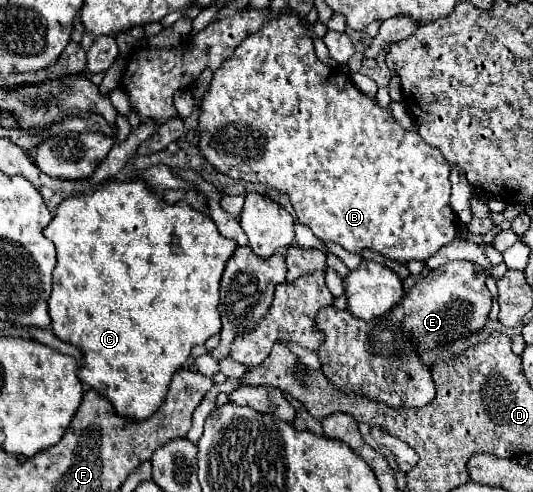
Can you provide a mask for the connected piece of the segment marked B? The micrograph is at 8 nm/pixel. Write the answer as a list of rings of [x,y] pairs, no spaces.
[[[283,16],[275,22],[269,22],[263,26],[257,34],[247,36],[235,52],[221,64],[219,70],[215,70],[211,86],[201,102],[201,116],[199,116],[199,150],[201,154],[223,174],[229,174],[231,178],[245,180],[245,182],[261,182],[265,186],[273,186],[279,192],[289,194],[291,204],[297,212],[297,218],[301,224],[307,224],[317,238],[321,240],[333,240],[341,244],[349,252],[359,252],[363,248],[375,250],[387,258],[407,262],[407,260],[423,260],[427,262],[443,244],[451,242],[457,234],[459,220],[455,218],[455,212],[449,206],[451,196],[451,184],[449,184],[449,164],[443,158],[443,154],[429,146],[417,132],[409,132],[399,126],[399,122],[393,118],[391,108],[381,108],[375,100],[375,96],[367,96],[359,92],[347,78],[347,74],[333,70],[325,66],[321,60],[317,60],[313,50],[313,34],[309,30],[303,30],[297,16]]]

